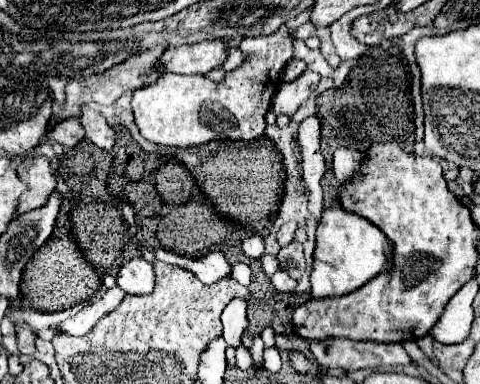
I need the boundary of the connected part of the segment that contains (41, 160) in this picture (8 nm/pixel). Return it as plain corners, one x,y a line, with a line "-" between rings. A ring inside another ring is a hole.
25,157
17,167
17,175
27,185
17,215
43,207
51,193
57,191
57,173
51,169
47,157

